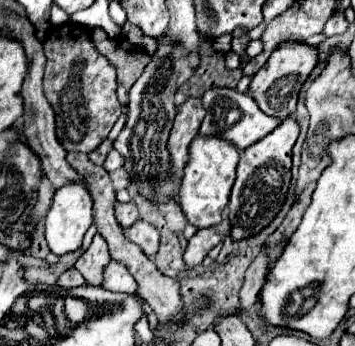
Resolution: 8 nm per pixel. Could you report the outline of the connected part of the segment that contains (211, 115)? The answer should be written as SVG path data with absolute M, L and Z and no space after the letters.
M212 88L202 96L202 102L204 102L202 106L206 110L206 116L202 120L200 134L224 138L234 146L238 146L240 150L248 148L250 144L256 144L258 140L262 140L262 136L270 134L280 124L278 118L270 118L264 112L260 112L260 108L256 106L250 94L242 94L234 88Z

